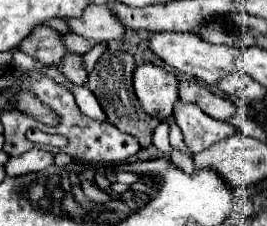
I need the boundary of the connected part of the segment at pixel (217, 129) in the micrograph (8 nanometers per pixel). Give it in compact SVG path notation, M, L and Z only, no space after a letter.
M180 101L174 105L174 119L184 133L184 143L188 151L194 155L208 149L216 141L230 137L236 131L234 125L212 119L206 113L202 113L200 107L184 105Z

